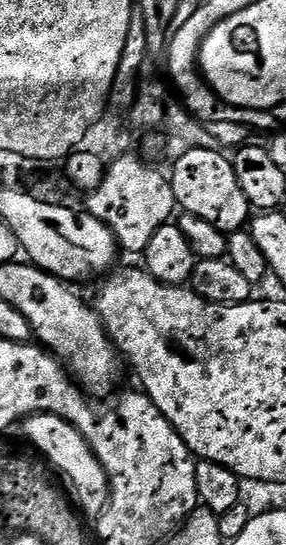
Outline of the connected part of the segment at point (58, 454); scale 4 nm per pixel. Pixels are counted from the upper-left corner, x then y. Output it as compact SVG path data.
M30 414L23 419L23 426L25 436L32 441L33 448L49 462L47 465L53 471L56 469L58 473L68 477L68 482L72 485L70 494L79 513L84 516L89 514L89 519L92 520L99 518L108 507L112 486L108 483L108 474L102 468L98 456L92 451L88 441L82 436L82 432L78 432L74 424L70 424L65 418L58 417L57 414Z

